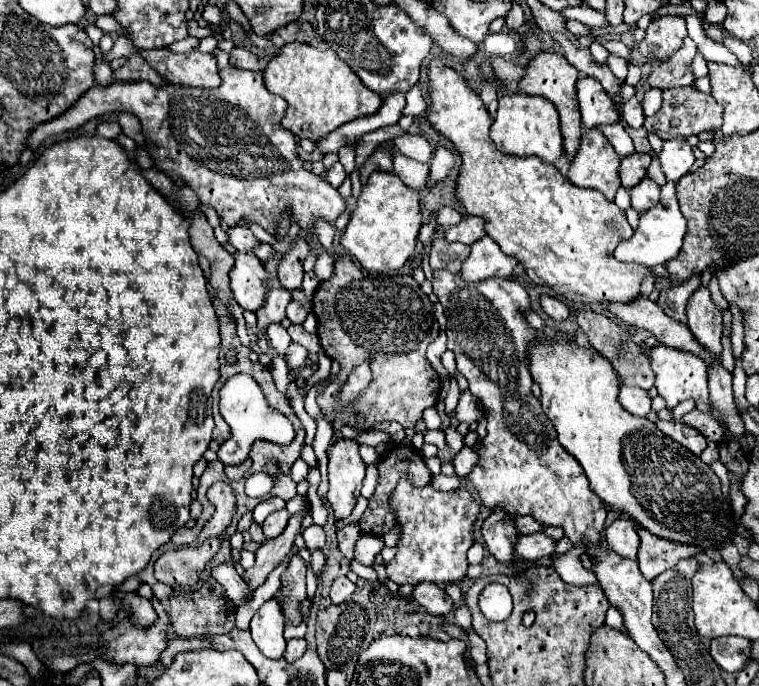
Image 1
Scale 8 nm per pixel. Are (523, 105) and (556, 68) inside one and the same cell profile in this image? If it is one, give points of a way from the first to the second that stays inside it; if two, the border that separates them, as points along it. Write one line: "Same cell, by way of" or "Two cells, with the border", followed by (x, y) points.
Two cells, with the border (519, 92), (529, 96), (543, 97), (553, 103), (560, 116), (560, 129), (563, 135), (565, 155)

